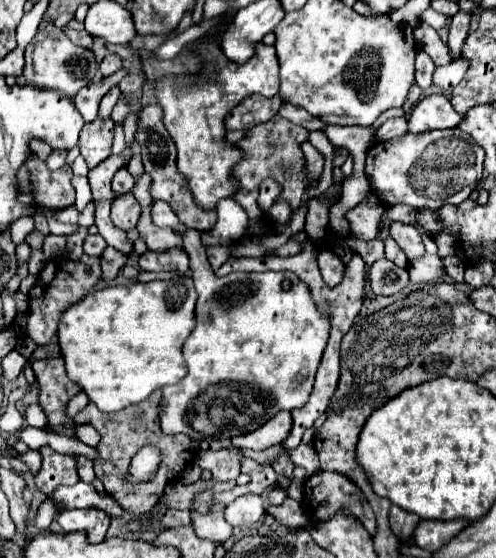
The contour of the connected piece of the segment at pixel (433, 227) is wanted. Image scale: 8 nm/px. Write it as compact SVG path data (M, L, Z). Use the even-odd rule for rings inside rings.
M422 209L416 213L416 219L422 223L424 229L428 229L430 233L440 233L442 231L442 223L438 221L438 215L436 211L428 211L428 209Z

